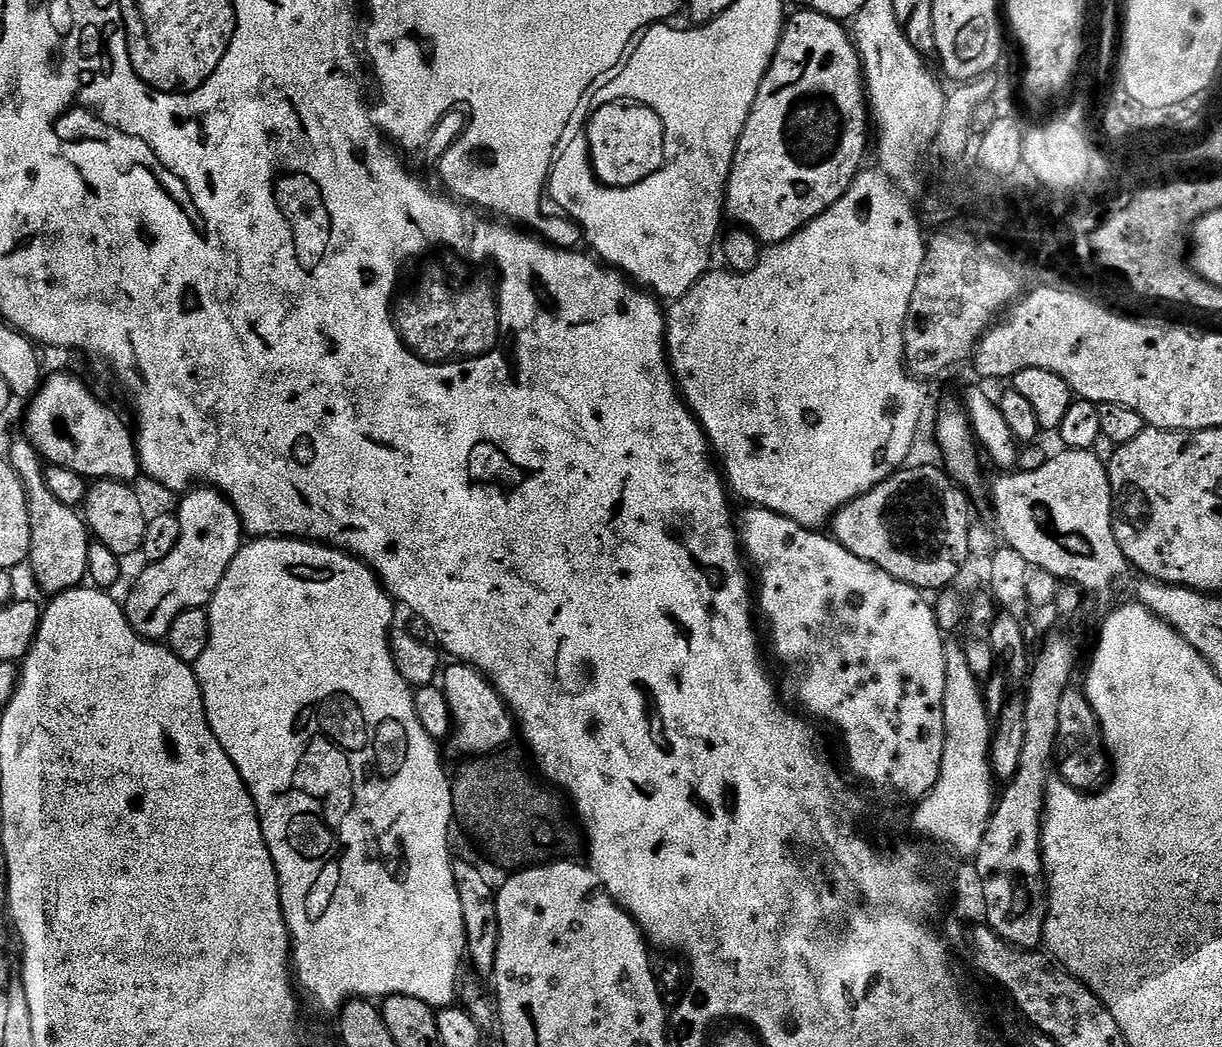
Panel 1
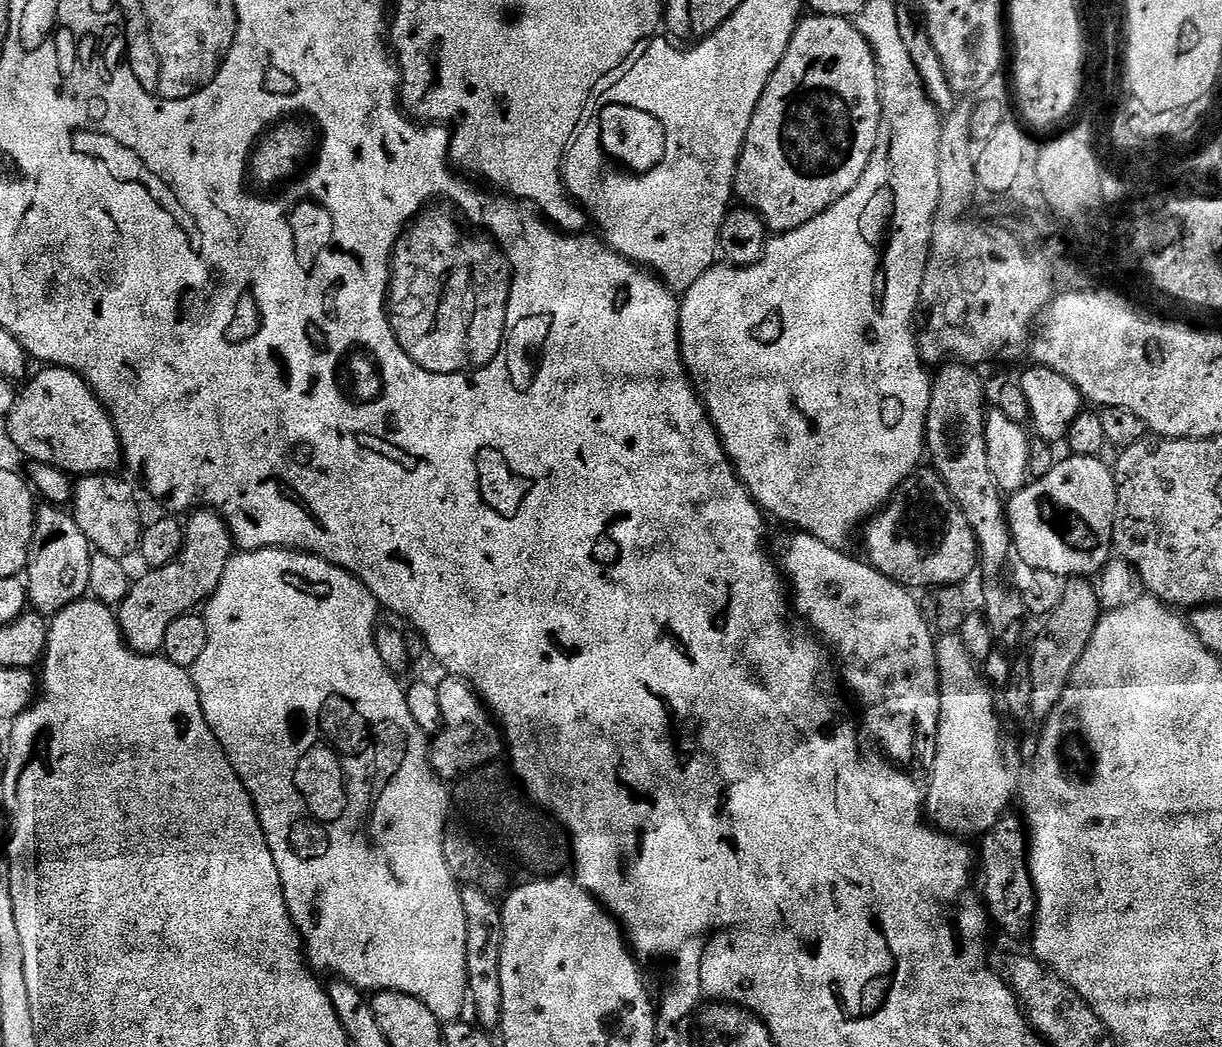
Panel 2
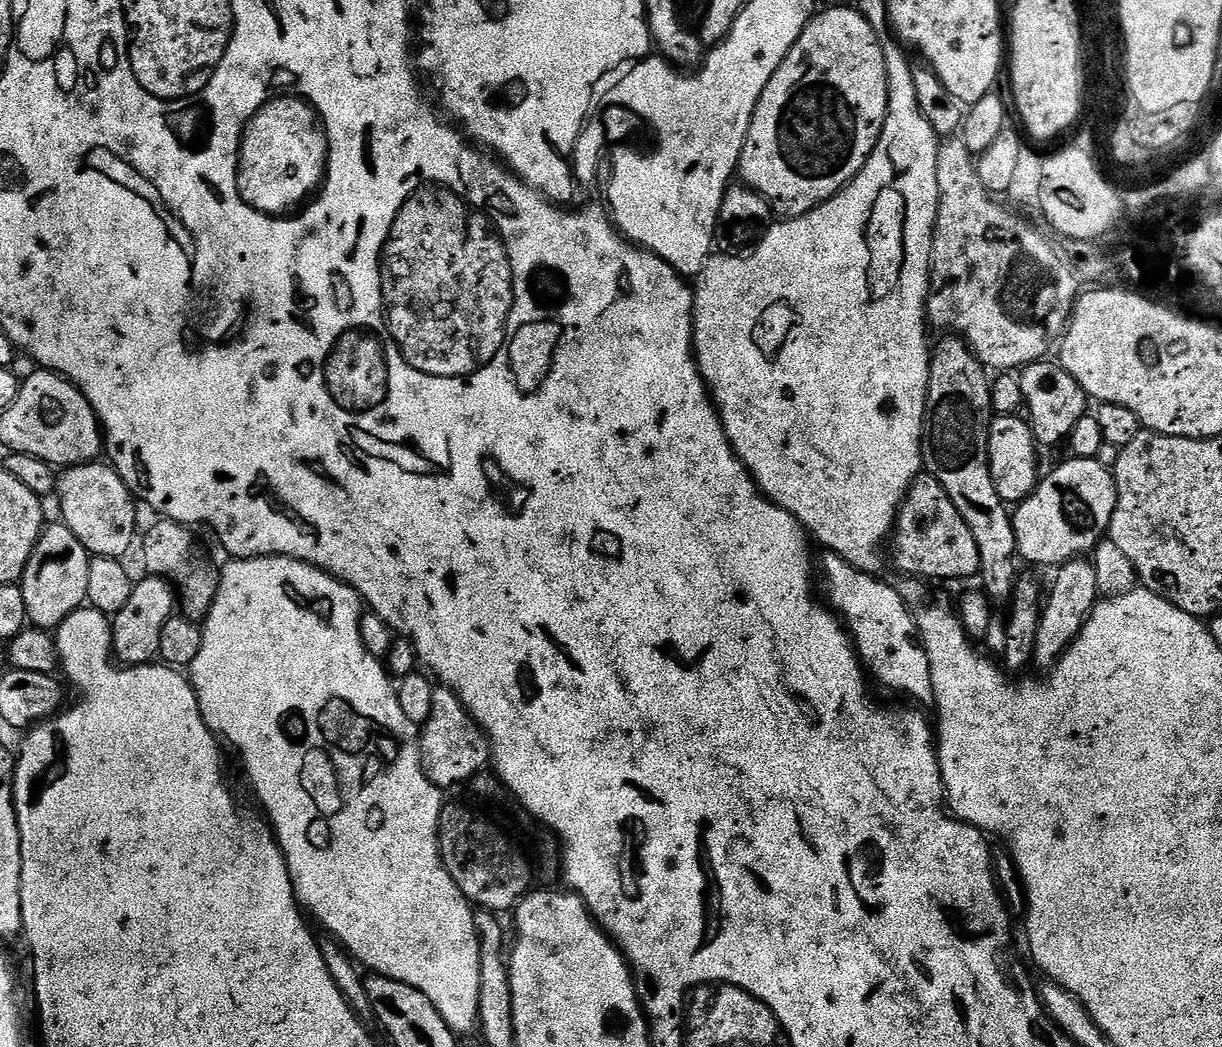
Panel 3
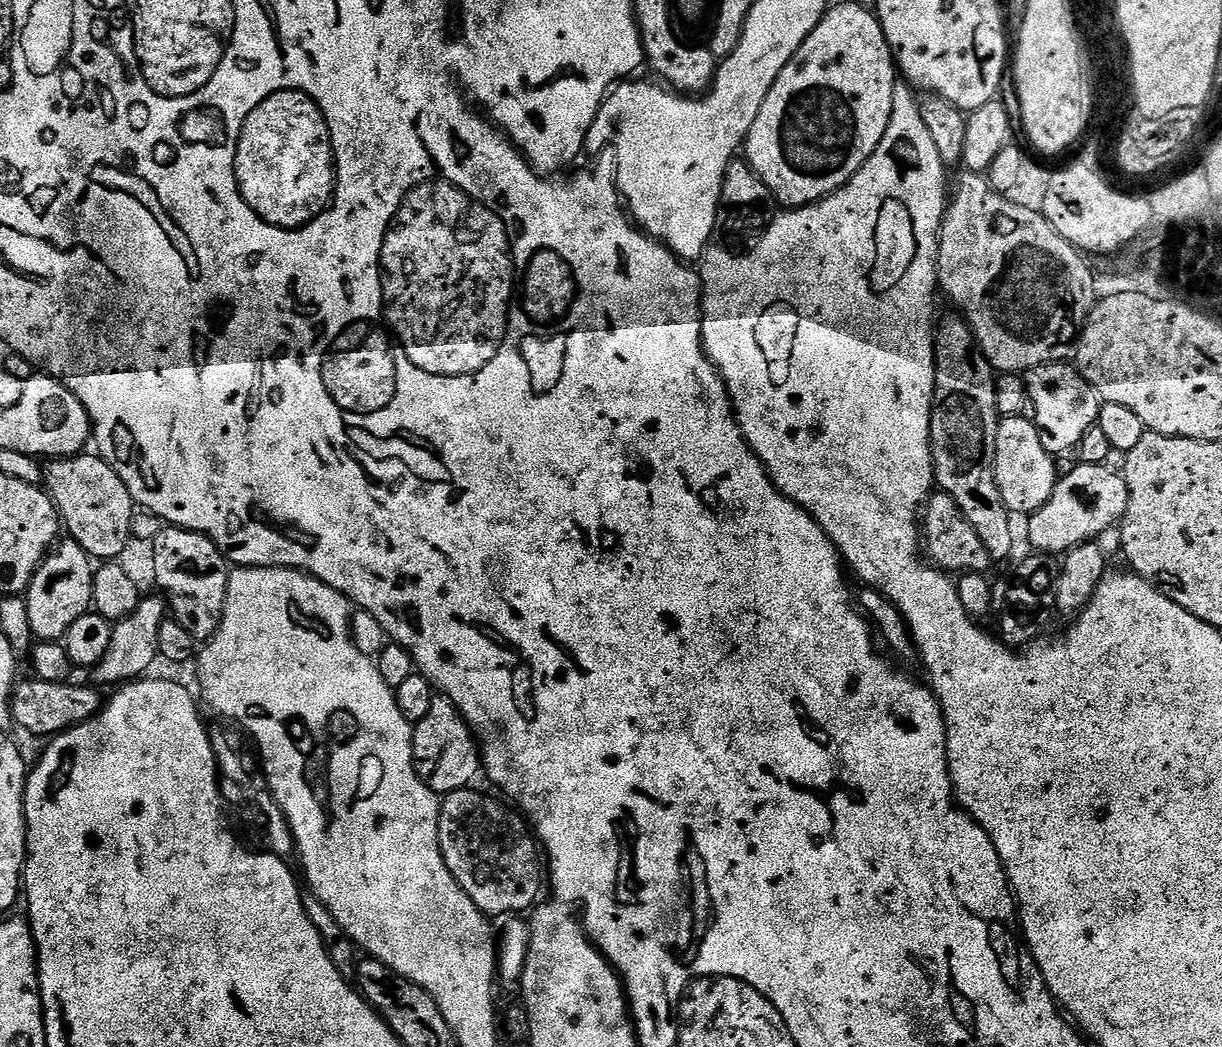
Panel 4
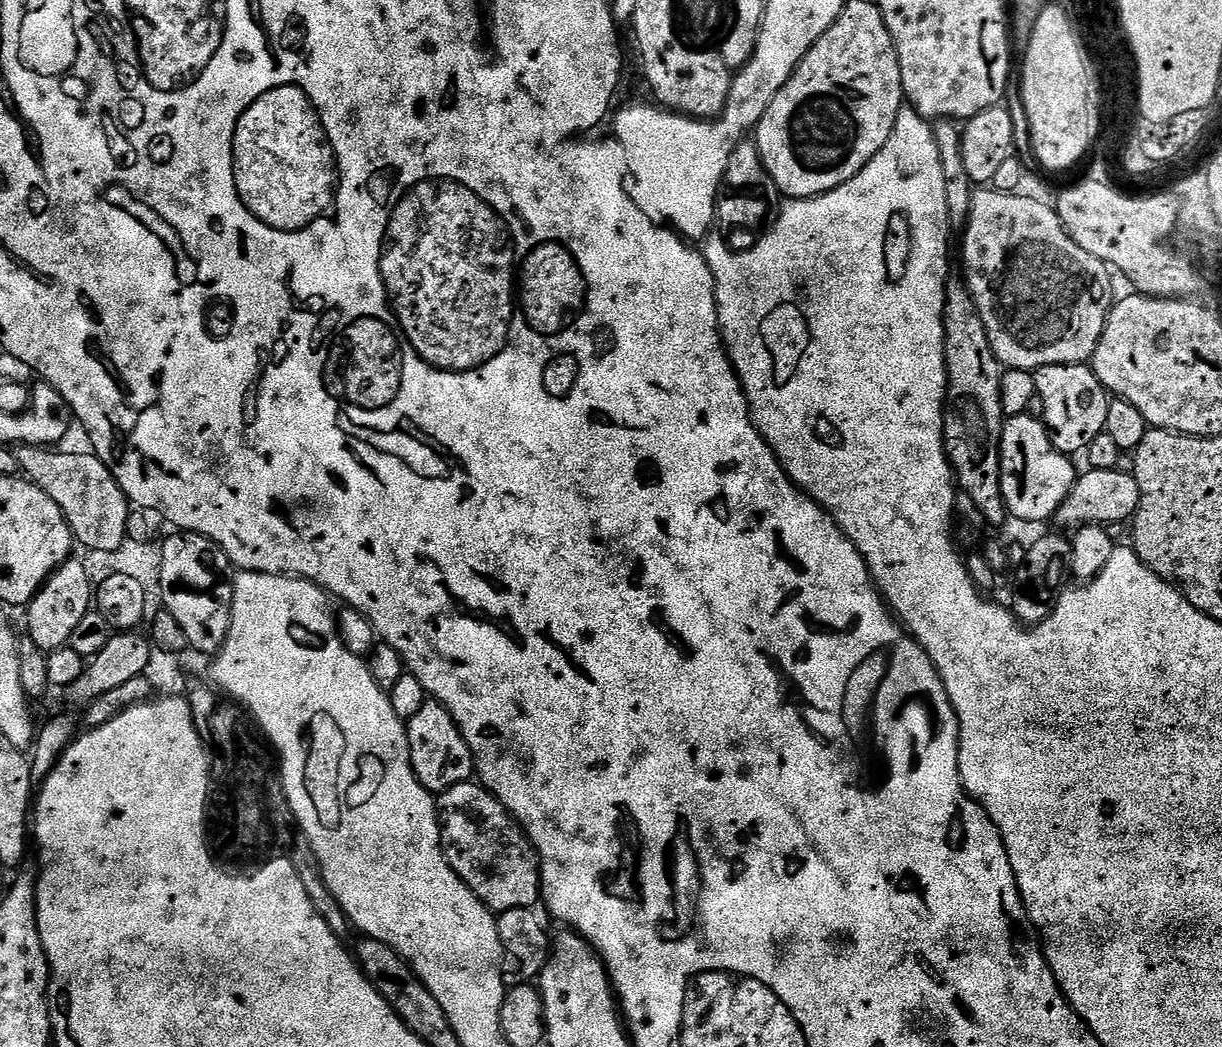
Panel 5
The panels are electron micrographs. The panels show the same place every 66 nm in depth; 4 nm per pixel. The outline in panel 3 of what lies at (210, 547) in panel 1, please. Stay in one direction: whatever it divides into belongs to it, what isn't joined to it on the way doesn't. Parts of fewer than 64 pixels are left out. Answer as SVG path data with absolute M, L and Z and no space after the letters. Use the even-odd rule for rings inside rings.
M149 574L144 580L134 583L129 601L112 620L115 659L124 666L151 665L151 660L156 660L160 655L160 643L166 622L173 617L177 608L178 593L171 580Z

